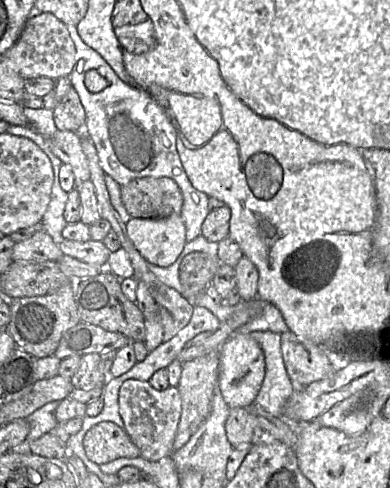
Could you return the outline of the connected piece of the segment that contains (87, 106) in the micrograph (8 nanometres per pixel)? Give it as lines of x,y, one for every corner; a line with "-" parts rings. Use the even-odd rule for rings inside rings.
76,25
66,27
75,46
75,62
69,79
86,113
82,133
95,146
104,173
120,185
125,185
135,178
168,177
174,180
181,190
183,205
180,216
185,224
187,242
172,265
159,267
147,261
146,264
159,281
183,296
183,286
179,279
179,267
183,258
192,252
217,257
218,243
209,242
201,236
202,224
209,213
209,196
195,189
190,183
176,149
175,130
156,100
148,93
124,83
111,66
82,41
-
89,70
97,70
108,81
108,86
97,93
88,91
84,84
84,76

